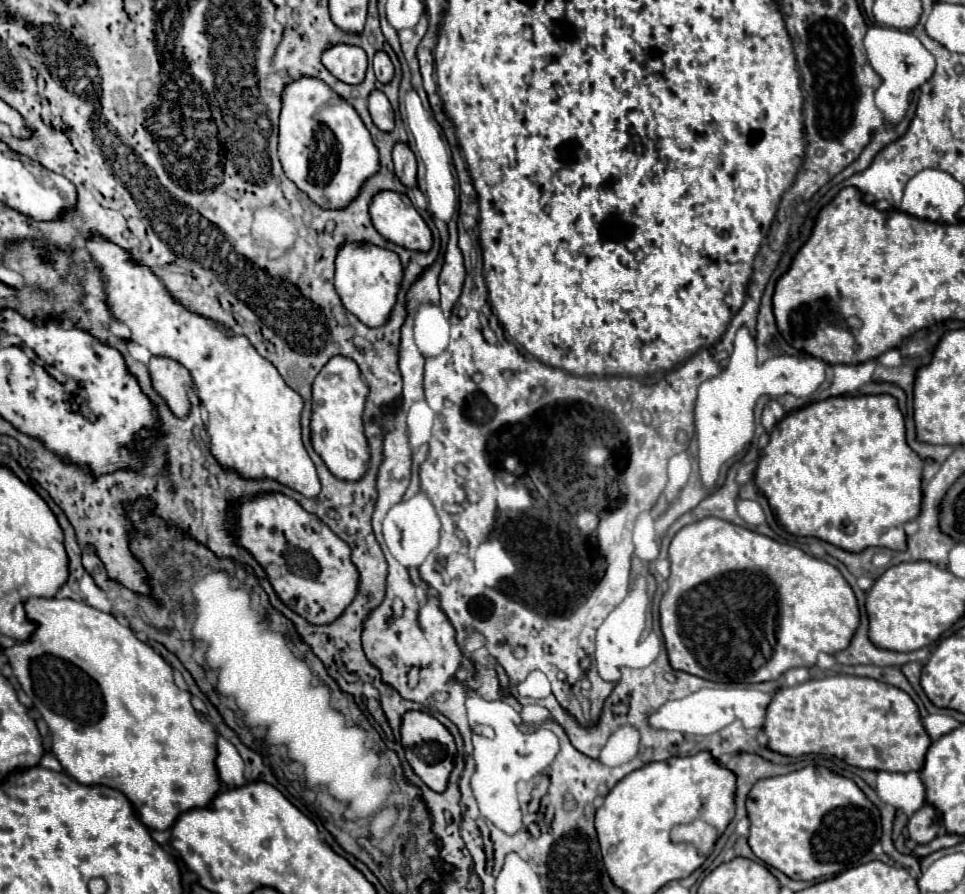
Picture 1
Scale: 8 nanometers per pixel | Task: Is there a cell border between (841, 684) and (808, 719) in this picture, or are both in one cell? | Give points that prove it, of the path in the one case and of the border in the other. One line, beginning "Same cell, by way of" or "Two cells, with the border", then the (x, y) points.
Same cell, by way of (822, 691), (810, 706)

